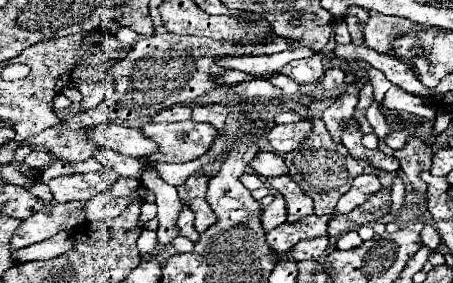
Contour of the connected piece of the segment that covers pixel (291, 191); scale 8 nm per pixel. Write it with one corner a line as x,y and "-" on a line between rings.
276,176
276,178
268,178
266,182
268,186
276,188
284,196
288,208
288,222
298,222
298,218
304,218
314,212
312,198
306,196
290,176

